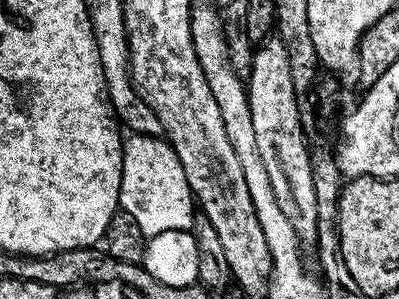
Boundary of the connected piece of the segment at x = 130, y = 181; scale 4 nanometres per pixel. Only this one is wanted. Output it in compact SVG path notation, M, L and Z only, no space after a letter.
M136 133L124 141L119 205L137 220L137 228L148 239L170 230L192 229L193 195L181 160L177 160L170 142L159 136Z

